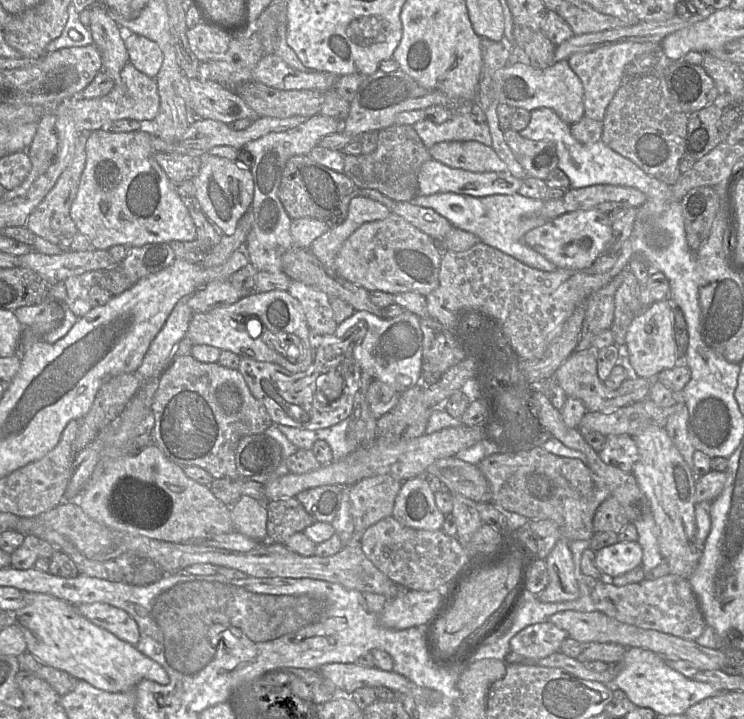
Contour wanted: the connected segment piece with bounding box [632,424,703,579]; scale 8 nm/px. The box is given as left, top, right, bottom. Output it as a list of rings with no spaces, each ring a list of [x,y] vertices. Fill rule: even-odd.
[[[650,424],[632,437],[638,449],[632,474],[650,503],[653,518],[658,526],[660,553],[668,563],[670,574],[687,579],[696,569],[703,552],[696,538],[695,485],[698,478],[664,427]]]

